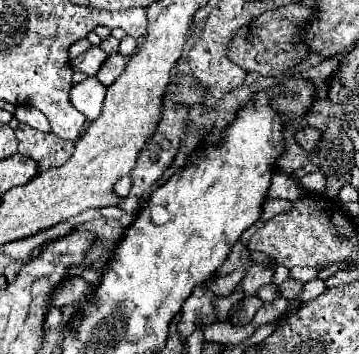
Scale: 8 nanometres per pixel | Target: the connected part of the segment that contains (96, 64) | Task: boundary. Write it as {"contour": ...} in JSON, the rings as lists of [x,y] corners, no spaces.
{"contour":[[[90,46],[84,54],[80,54],[76,60],[72,60],[72,68],[80,70],[80,72],[84,72],[88,76],[94,76],[100,70],[106,56],[108,54],[100,46]]]}

